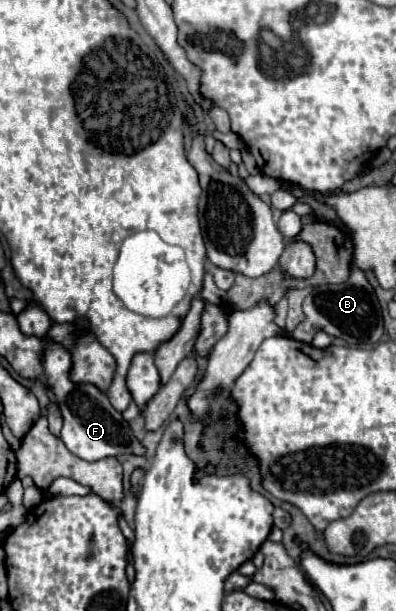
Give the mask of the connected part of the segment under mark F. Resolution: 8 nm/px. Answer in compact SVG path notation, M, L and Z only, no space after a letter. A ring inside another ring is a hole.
M52 344L46 352L44 352L44 374L46 380L52 388L52 392L56 394L58 402L60 402L60 410L62 410L62 418L64 418L64 426L62 426L62 442L66 444L66 448L88 460L100 460L106 456L120 456L126 452L132 454L144 454L142 444L134 438L134 434L130 432L128 424L124 422L120 412L114 412L110 400L106 394L102 394L96 386L92 384L72 384L68 378L68 370L72 366L70 354L68 350L64 350L58 344ZM80 388L80 390L76 390Z

